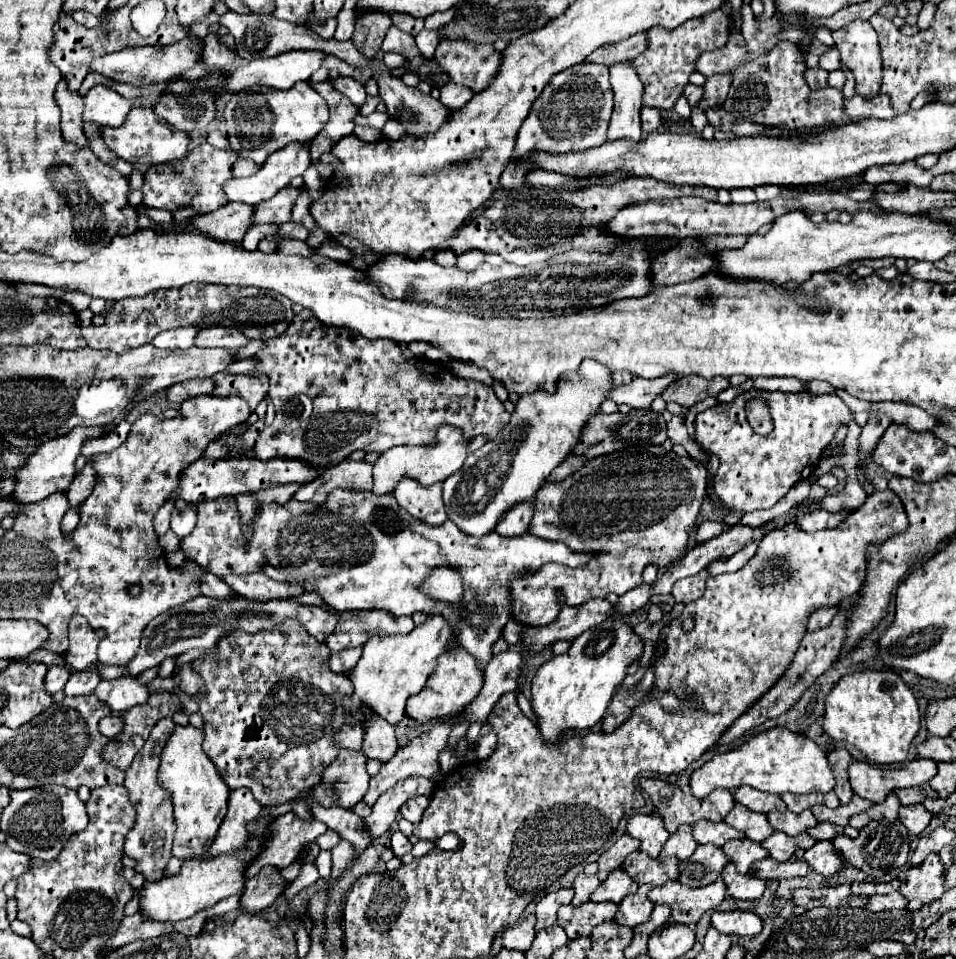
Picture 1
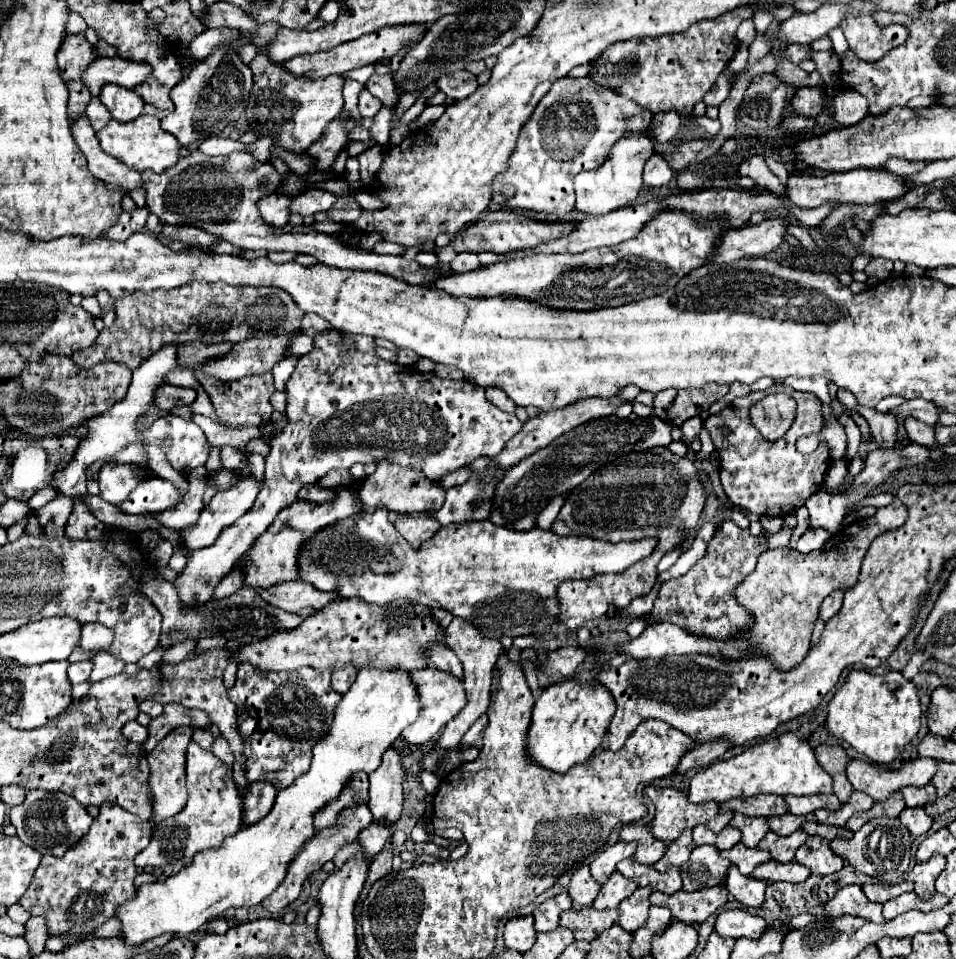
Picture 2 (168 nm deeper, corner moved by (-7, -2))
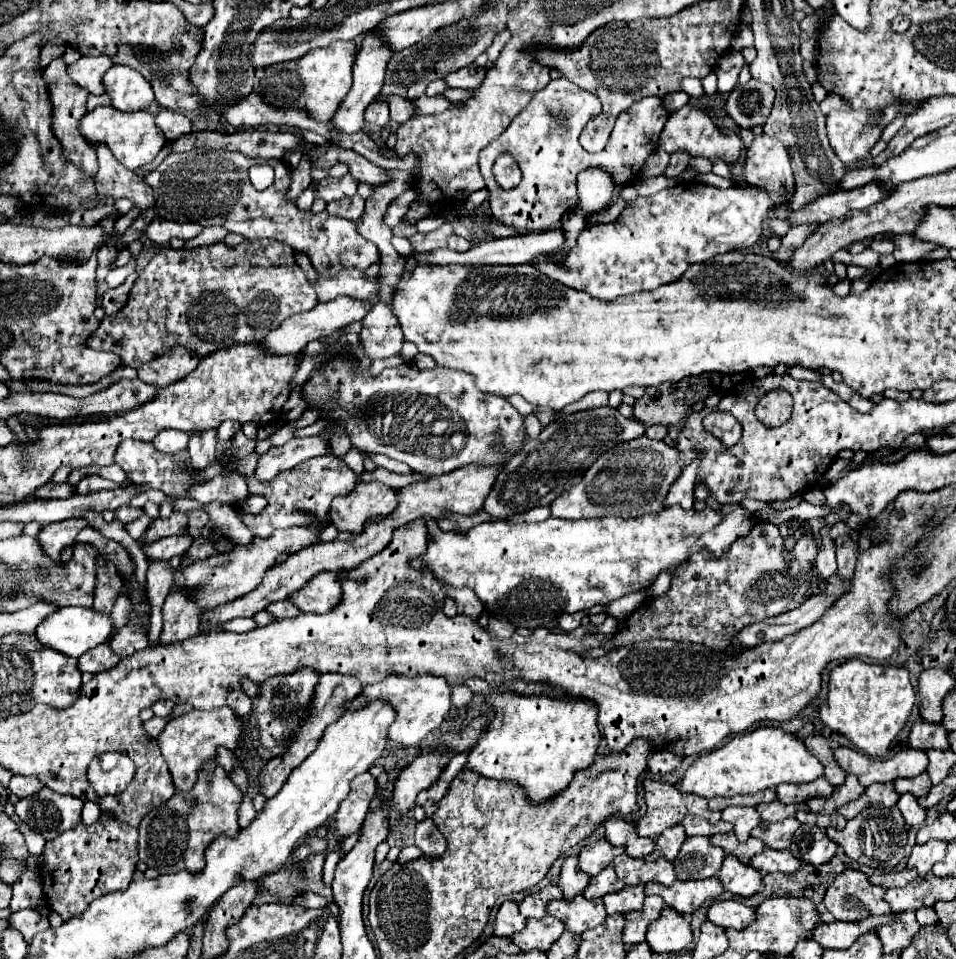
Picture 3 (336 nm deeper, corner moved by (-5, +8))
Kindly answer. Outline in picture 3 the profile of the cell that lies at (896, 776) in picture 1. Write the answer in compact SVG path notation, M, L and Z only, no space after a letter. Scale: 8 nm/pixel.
M836 748L836 762L846 774L854 774L864 788L874 782L892 782L896 778L912 778L928 768L924 750L906 748L888 760L876 760L854 748Z

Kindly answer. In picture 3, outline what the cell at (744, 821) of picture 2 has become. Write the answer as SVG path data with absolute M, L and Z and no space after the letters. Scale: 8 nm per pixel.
M736 806L724 808L722 820L734 824L734 834L738 836L740 842L746 842L750 838L752 828L756 828L762 822L756 808L736 808Z

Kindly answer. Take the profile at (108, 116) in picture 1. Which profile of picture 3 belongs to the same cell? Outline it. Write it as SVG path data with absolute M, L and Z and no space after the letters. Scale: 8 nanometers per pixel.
M112 66L104 74L104 88L112 98L112 106L122 112L146 110L154 102L150 82L130 66Z

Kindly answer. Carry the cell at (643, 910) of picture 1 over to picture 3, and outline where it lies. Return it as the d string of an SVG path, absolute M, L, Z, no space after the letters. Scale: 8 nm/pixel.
M626 886L620 892L614 894L606 894L604 898L604 906L606 912L612 914L628 914L628 912L638 912L642 910L642 902L644 902L644 886Z

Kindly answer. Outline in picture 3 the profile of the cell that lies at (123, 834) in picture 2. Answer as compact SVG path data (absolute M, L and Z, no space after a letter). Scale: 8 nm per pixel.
M102 812L98 822L90 826L78 824L74 830L66 830L62 838L46 842L42 858L40 876L44 898L52 912L68 922L70 918L80 916L92 900L128 888L138 862L138 828L118 822L112 812Z

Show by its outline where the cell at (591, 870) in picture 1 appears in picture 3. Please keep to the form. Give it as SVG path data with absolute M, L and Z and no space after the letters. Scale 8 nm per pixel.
M568 856L562 864L562 872L560 872L560 882L558 886L564 892L566 900L572 900L574 896L582 894L586 890L590 882L590 876L586 872L580 870L578 866L578 856Z

